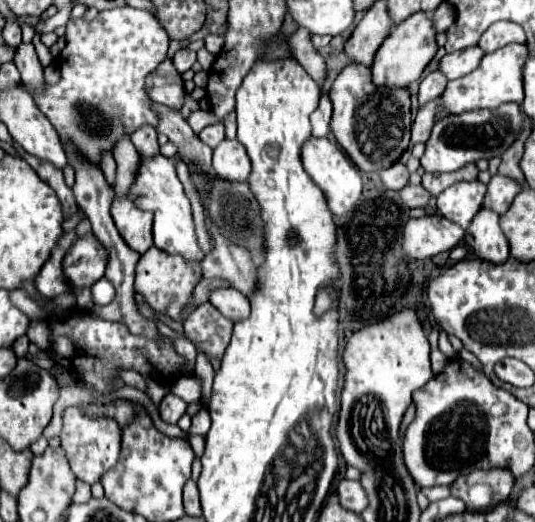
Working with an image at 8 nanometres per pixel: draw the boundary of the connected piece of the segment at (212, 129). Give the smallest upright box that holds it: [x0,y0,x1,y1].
[200,124,224,148]

